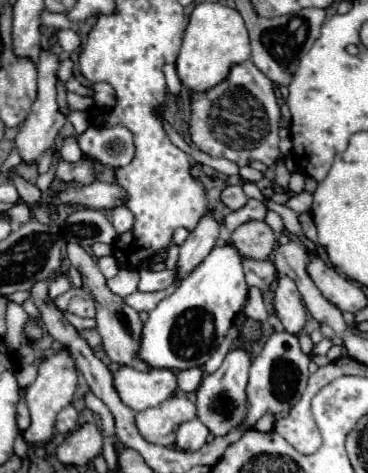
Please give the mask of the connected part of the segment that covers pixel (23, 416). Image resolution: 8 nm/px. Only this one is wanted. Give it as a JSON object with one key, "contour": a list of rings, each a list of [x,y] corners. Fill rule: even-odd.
{"contour":[[[20,391],[20,403],[18,403],[18,427],[24,431],[24,429],[28,429],[28,425],[30,425],[30,413],[28,413],[28,407],[26,407],[26,403],[24,403],[24,395],[22,395],[22,391]]]}

